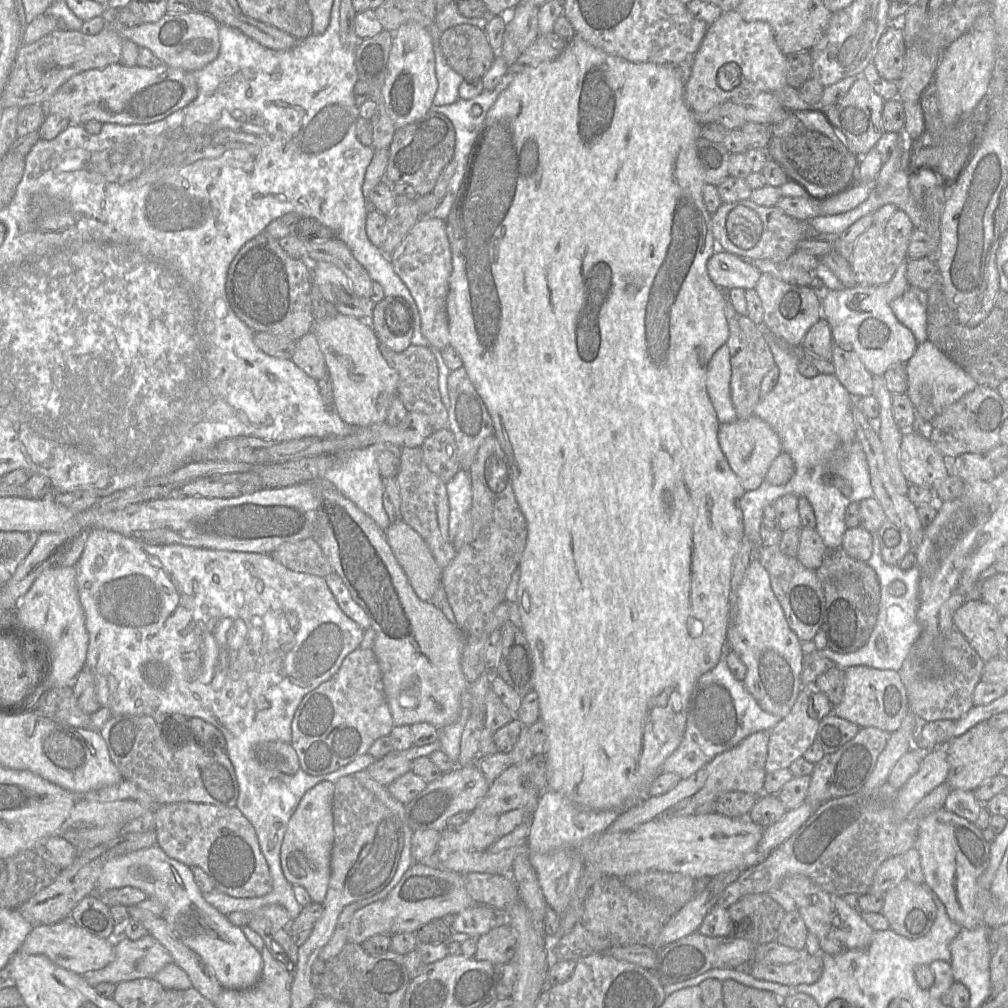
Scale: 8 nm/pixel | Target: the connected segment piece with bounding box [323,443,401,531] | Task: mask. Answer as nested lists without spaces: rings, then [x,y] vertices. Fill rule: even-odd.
[[[377,443],[361,449],[335,453],[336,464],[323,475],[324,479],[331,482],[384,531],[389,527],[390,520],[383,506],[383,478],[380,474],[377,458],[385,450],[391,451],[399,459],[400,447],[390,443]]]

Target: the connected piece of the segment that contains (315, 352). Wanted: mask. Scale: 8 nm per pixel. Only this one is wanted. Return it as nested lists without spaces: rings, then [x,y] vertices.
[[[312,330],[297,341],[292,361],[317,381],[328,374],[325,356]]]

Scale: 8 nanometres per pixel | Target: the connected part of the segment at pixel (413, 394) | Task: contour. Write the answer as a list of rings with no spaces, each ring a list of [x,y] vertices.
[[[380,342],[379,349],[390,367],[396,370],[399,375],[397,394],[407,411],[426,414],[434,431],[448,428],[449,412],[441,400],[438,364],[430,348],[411,344],[406,350],[395,352]]]

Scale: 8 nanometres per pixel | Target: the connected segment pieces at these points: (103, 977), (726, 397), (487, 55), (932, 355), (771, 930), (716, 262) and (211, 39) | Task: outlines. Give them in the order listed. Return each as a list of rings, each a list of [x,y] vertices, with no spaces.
[[[150,934],[138,940],[116,939],[112,943],[114,959],[104,968],[83,975],[93,988],[101,982],[117,985],[123,981],[153,978],[164,966],[173,963],[168,950]]]
[[[720,346],[707,366],[706,390],[720,424],[737,420],[730,396],[731,366],[729,348]]]
[[[470,24],[444,31],[440,47],[448,65],[464,79],[481,79],[495,58],[485,31]]]
[[[928,339],[917,345],[914,354],[905,365],[907,372],[906,395],[910,398],[918,419],[929,423],[945,408],[978,385],[970,375]]]
[[[767,893],[747,894],[728,908],[728,936],[756,945],[775,941],[777,929],[786,911]]]
[[[721,249],[709,258],[707,271],[712,282],[724,291],[754,289],[761,275],[759,269],[746,259]]]
[[[194,10],[188,13],[166,13],[156,22],[141,23],[133,27],[118,27],[118,30],[124,39],[151,50],[163,64],[192,72],[217,58],[220,50],[220,26],[211,15]]]

